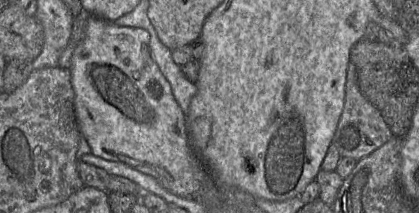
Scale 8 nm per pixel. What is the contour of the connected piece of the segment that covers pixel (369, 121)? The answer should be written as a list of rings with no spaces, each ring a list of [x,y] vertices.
[[[349,62],[346,75],[344,108],[332,143],[336,145],[341,157],[350,157],[359,161],[387,143],[392,137],[393,133],[380,111],[362,93],[356,66]]]

